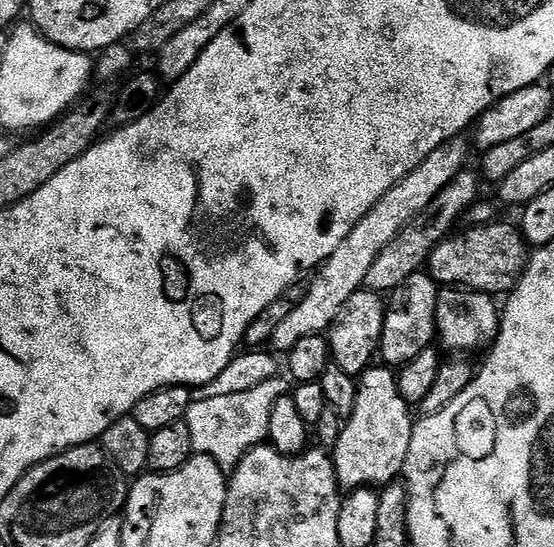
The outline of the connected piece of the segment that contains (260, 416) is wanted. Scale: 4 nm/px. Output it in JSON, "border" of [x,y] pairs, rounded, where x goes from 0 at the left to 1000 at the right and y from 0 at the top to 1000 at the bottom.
{"border":[[[504,684],[446,717],[347,735],[334,771],[343,782],[348,824],[381,834],[408,867],[419,865],[449,824],[482,806],[491,746],[525,713],[525,697]]]}

